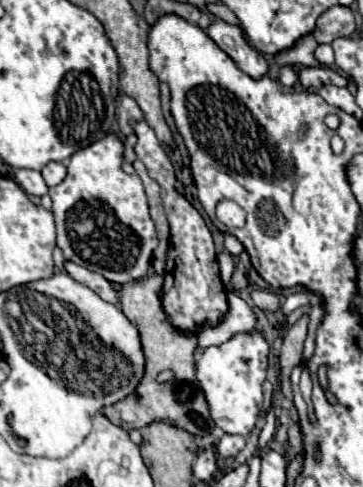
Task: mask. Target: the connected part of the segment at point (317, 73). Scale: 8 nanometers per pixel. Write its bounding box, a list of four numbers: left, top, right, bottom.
[299,66,347,88]

